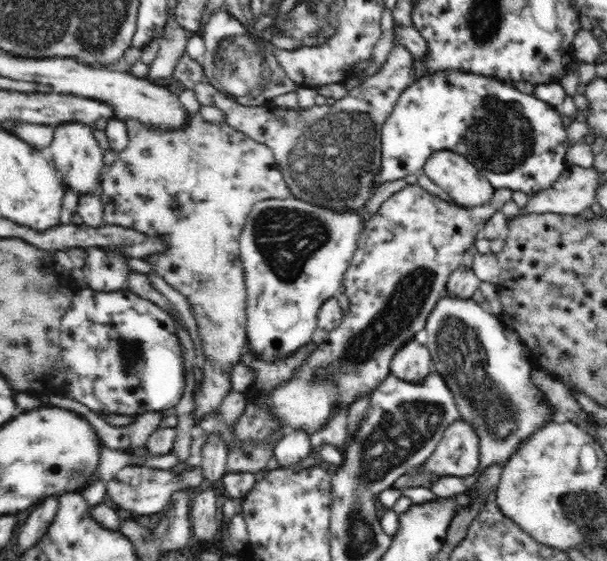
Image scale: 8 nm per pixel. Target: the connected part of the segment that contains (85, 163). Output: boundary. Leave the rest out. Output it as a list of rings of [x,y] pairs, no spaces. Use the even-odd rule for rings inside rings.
[[[78,122],[58,124],[54,128],[53,136],[54,139],[49,145],[54,158],[52,165],[62,172],[65,187],[72,188],[76,195],[99,193],[105,151],[100,148],[98,141],[94,138],[93,126]]]

